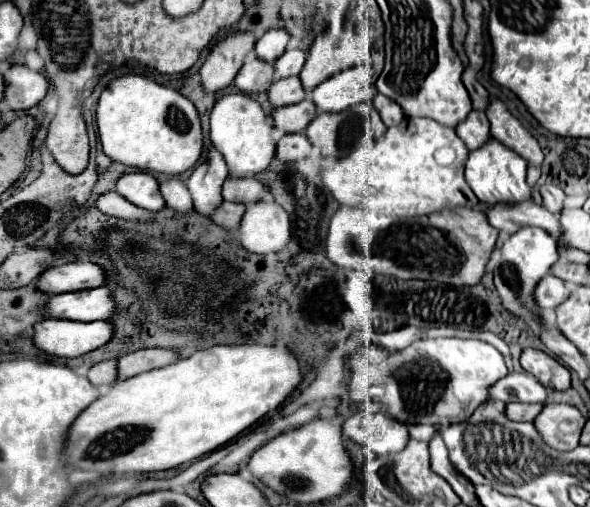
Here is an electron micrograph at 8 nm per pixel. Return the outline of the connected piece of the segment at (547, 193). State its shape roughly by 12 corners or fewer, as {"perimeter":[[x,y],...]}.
{"perimeter":[[542,185],[538,193],[548,211],[560,213],[564,191],[556,185]]}

